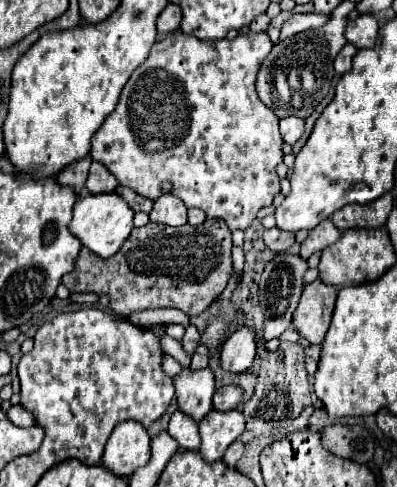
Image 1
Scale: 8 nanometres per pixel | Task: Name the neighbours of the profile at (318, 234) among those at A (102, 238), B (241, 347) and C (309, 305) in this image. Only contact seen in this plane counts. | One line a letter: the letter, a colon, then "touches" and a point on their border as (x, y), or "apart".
A: apart
B: apart
C: apart

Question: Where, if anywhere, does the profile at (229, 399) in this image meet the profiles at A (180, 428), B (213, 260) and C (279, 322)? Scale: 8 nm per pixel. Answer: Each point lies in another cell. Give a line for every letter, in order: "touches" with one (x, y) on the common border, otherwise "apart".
A: apart
B: apart
C: apart

